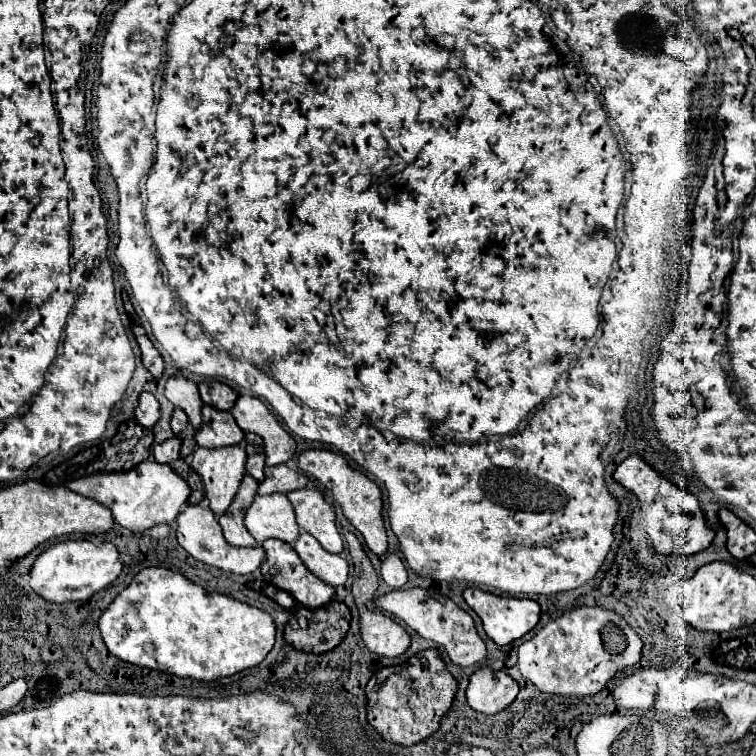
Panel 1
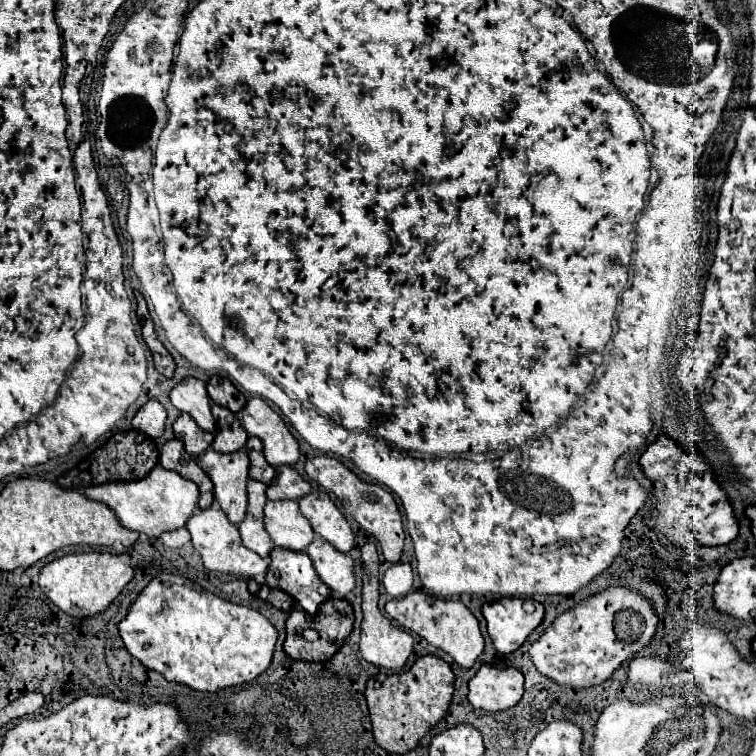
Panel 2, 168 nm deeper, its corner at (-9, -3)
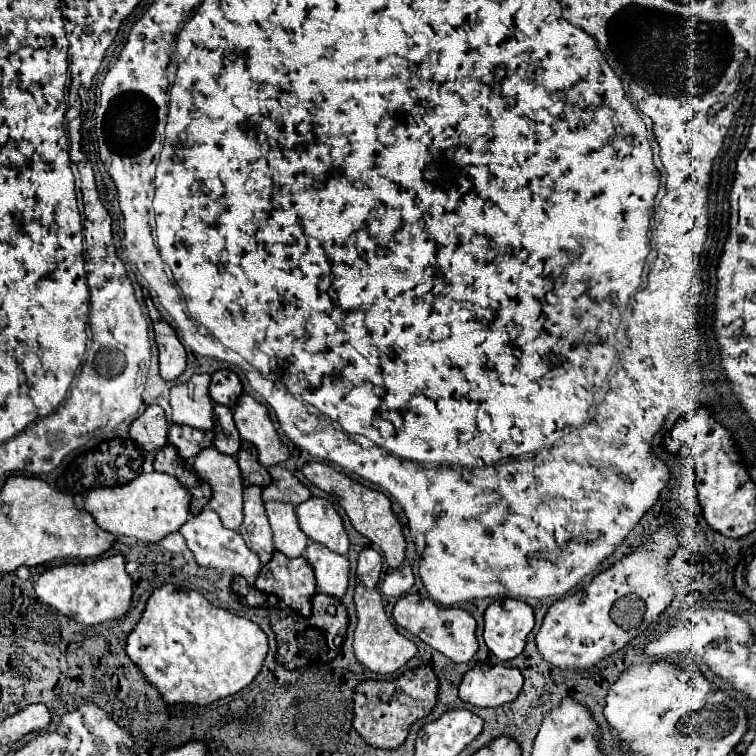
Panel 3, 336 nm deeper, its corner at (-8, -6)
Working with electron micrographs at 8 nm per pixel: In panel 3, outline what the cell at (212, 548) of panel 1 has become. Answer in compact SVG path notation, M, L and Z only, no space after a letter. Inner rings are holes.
M203 509L199 515L193 515L185 525L181 525L179 533L185 537L187 547L193 551L195 561L203 567L211 567L211 569L231 569L237 575L245 577L249 583L255 583L259 571L261 571L261 561L259 557L247 549L245 541L241 539L241 535L237 531L227 529L219 515L213 509Z

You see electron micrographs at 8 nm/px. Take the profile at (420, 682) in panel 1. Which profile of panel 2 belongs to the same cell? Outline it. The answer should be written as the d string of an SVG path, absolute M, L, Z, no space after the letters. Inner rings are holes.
M422 656L408 672L386 674L382 680L370 678L366 684L366 702L372 720L372 734L378 746L388 752L404 754L418 746L418 740L440 722L454 692L454 674L438 656Z

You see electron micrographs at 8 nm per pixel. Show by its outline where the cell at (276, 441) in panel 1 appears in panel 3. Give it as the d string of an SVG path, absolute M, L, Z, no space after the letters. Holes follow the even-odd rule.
M243 393L235 405L235 425L241 439L257 447L259 463L263 467L279 465L289 459L289 449L279 439L279 433L269 419L267 407L247 393Z

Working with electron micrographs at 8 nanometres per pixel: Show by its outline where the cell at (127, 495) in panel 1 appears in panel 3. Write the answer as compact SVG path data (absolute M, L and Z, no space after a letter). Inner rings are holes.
M141 473L127 485L103 487L89 491L85 499L85 509L93 515L101 529L113 535L137 537L145 543L157 543L165 535L179 531L179 527L189 519L191 495L181 487L177 479L165 473Z

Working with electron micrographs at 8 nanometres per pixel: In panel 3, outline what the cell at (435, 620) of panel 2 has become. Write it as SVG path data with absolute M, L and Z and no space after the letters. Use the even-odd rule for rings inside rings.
M403 595L395 607L393 607L393 619L397 621L397 625L401 625L403 629L411 631L415 637L419 637L421 641L425 641L427 645L431 645L433 649L437 649L439 653L443 653L445 657L449 657L453 663L467 663L475 653L477 653L477 639L475 639L475 619L459 607L447 607L443 609L441 605L433 603L427 597L419 597L419 595Z

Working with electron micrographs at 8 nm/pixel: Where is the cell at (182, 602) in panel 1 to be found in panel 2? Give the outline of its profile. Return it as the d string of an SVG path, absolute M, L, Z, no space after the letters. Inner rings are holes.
M160 574L130 606L128 616L120 622L120 636L134 658L160 672L168 682L216 692L262 674L270 666L278 632L256 610L198 590L182 576Z

